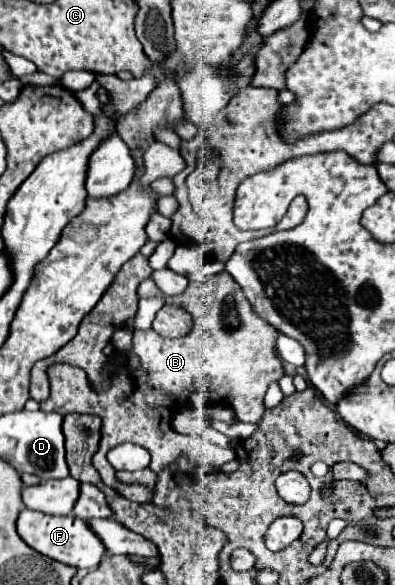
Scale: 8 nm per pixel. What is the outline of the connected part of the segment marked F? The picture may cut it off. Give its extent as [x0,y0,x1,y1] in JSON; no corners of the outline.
[17,510,105,568]

